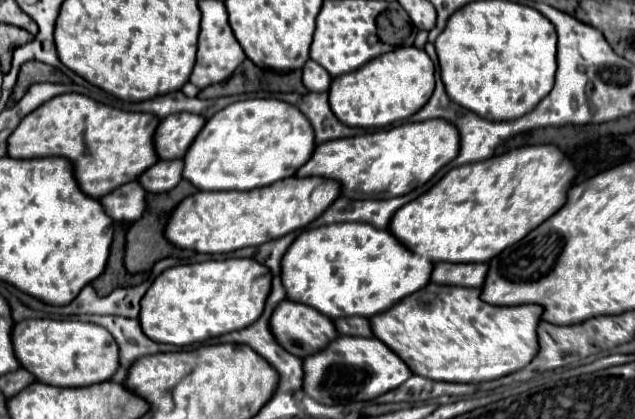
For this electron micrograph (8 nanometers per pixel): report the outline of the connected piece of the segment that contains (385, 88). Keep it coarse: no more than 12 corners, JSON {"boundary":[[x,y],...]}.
{"boundary":[[402,46],[332,80],[340,122],[384,128],[434,92],[434,64]]}

